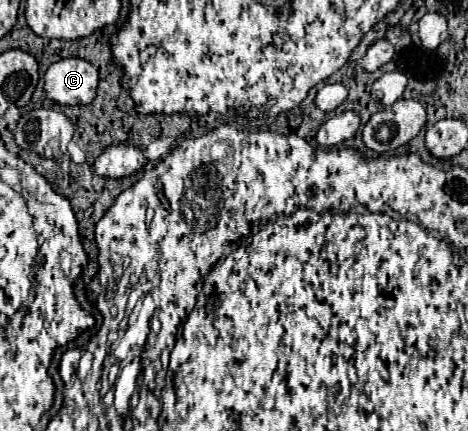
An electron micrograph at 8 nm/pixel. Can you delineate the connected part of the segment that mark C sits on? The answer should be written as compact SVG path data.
M65 58L51 64L43 74L43 92L63 106L89 104L95 98L99 74L81 58Z

